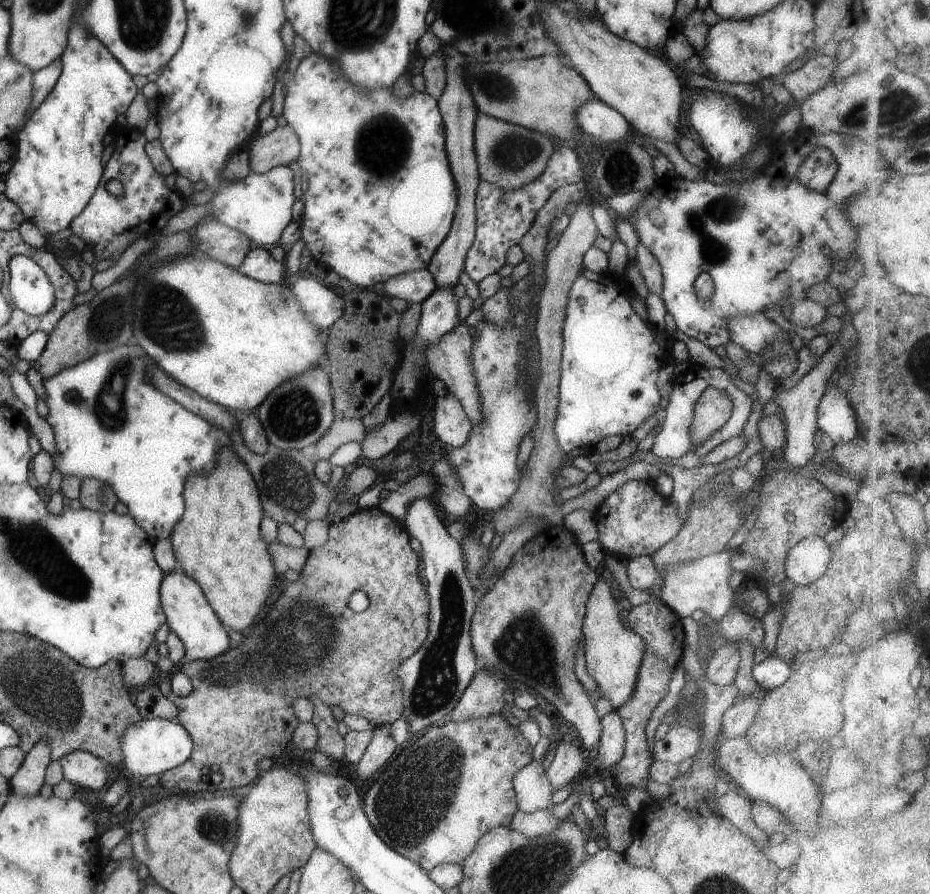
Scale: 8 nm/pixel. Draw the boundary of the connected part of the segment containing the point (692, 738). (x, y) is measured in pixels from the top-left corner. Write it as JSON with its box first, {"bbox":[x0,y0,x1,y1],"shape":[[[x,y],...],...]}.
{"bbox":[653,721,700,766],"shape":[[[680,721],[678,725],[654,740],[653,759],[667,761],[677,766],[678,762],[693,757],[700,745],[700,733],[692,724]]]}

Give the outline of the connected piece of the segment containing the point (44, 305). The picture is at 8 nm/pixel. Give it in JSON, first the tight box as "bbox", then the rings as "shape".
{"bbox":[6,256,54,316],"shape":[[[14,256],[8,262],[8,276],[6,296],[12,308],[39,316],[53,306],[54,288],[29,257]]]}

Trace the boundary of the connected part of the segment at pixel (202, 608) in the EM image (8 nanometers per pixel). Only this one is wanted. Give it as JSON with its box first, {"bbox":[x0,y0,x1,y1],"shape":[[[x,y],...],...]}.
{"bbox":[159,569,227,662],"shape":[[[176,569],[165,573],[159,587],[160,603],[169,630],[173,631],[184,646],[181,662],[202,661],[227,650],[227,630],[202,593],[201,587],[183,571]]]}

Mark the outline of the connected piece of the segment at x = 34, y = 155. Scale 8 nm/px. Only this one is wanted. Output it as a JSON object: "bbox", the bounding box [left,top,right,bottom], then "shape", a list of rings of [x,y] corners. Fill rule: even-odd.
{"bbox":[2,19,139,240],"shape":[[[77,19],[70,23],[66,37],[66,45],[60,56],[62,69],[56,83],[14,136],[13,161],[6,172],[5,190],[2,192],[19,205],[24,220],[36,226],[46,240],[67,228],[70,220],[87,204],[103,172],[104,166],[99,161],[103,149],[102,138],[107,132],[115,131],[115,118],[127,110],[139,92],[131,75]]]}

